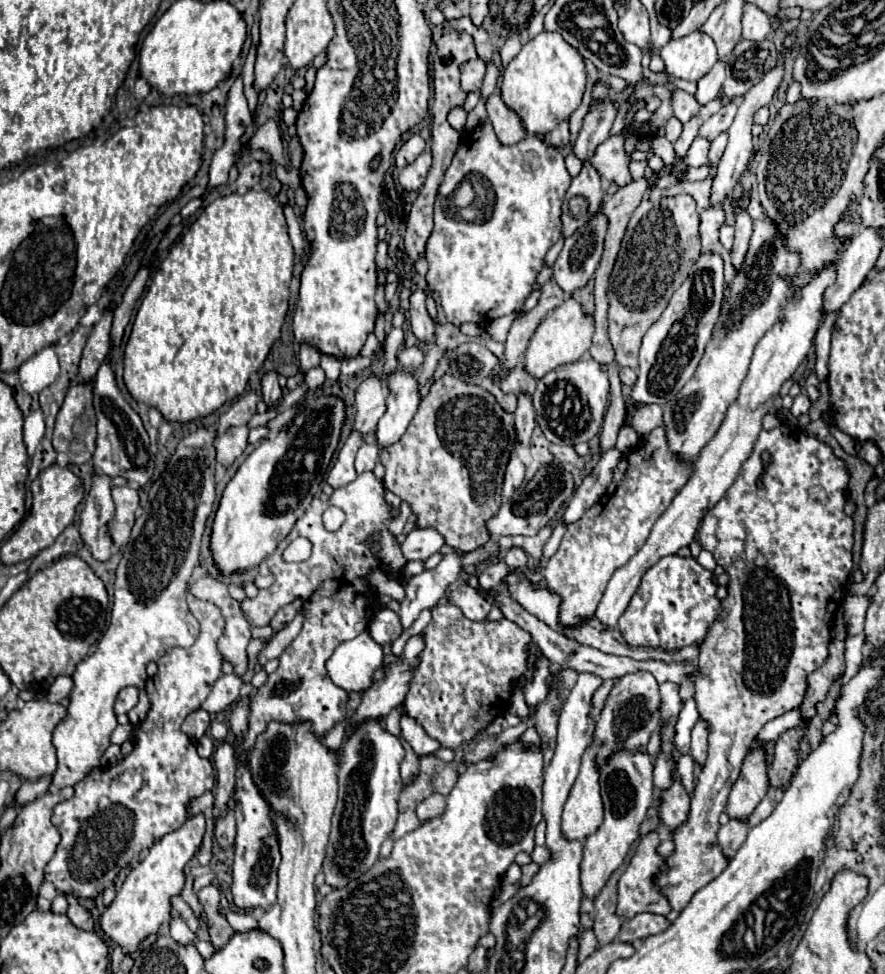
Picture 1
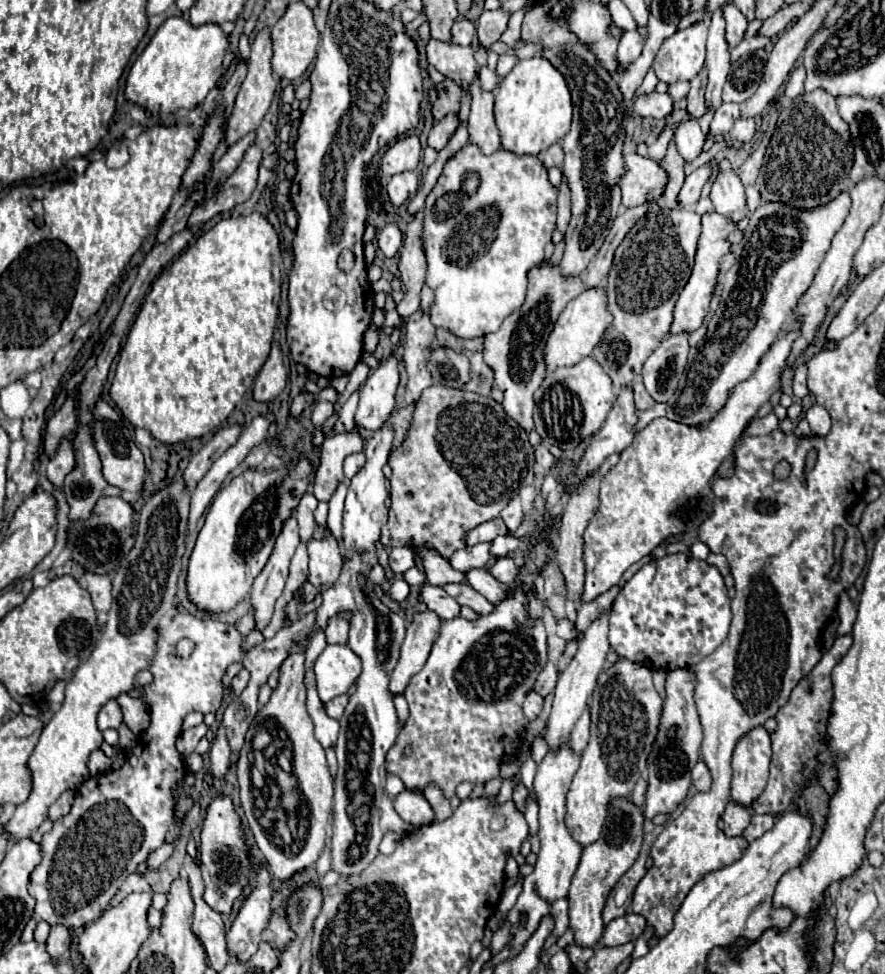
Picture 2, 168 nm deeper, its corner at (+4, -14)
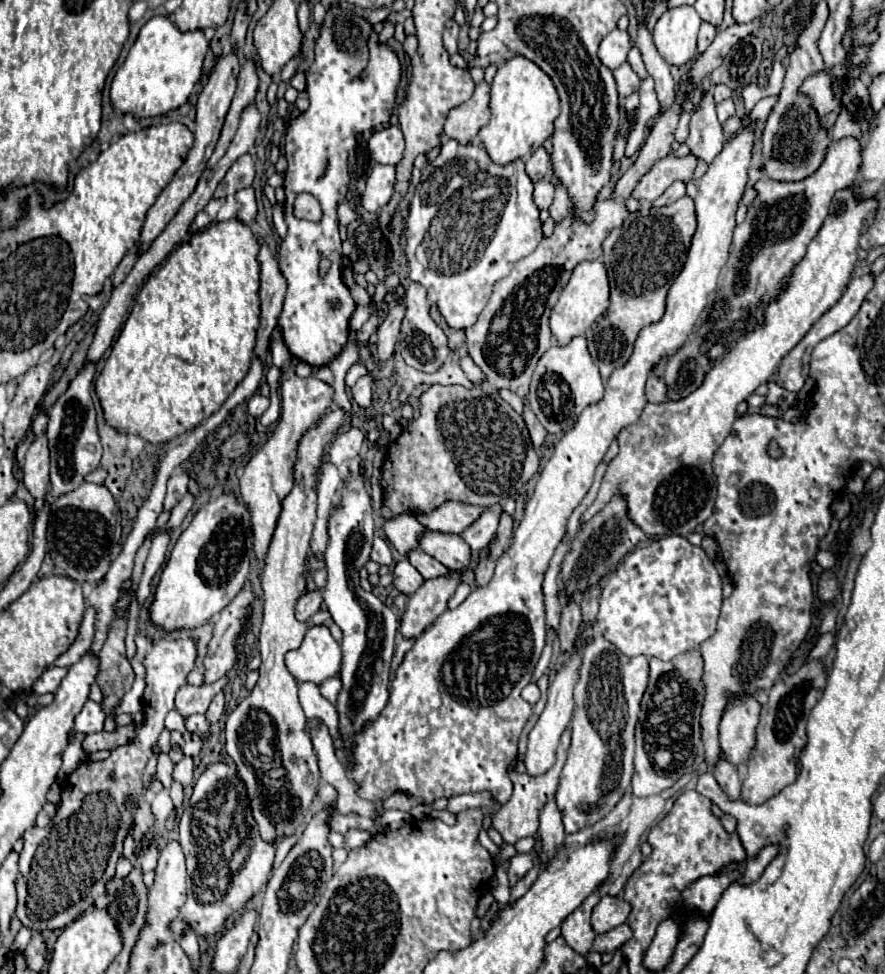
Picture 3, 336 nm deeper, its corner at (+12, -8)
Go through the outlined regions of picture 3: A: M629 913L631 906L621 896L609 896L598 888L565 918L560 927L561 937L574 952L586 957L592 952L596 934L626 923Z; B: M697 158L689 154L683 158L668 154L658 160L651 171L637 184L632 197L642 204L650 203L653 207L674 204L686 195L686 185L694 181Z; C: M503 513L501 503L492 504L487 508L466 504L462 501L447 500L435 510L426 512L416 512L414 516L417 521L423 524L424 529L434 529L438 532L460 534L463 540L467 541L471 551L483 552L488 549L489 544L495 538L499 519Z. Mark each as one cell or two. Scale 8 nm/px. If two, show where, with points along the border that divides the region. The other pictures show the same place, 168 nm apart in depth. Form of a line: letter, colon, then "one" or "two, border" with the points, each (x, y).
A: two, border (602, 893), (592, 908), (589, 918), (590, 925), (596, 933)
B: two, border (685, 185), (682, 181), (673, 181), (652, 203)
C: two, border (484, 508), (473, 521), (461, 534)

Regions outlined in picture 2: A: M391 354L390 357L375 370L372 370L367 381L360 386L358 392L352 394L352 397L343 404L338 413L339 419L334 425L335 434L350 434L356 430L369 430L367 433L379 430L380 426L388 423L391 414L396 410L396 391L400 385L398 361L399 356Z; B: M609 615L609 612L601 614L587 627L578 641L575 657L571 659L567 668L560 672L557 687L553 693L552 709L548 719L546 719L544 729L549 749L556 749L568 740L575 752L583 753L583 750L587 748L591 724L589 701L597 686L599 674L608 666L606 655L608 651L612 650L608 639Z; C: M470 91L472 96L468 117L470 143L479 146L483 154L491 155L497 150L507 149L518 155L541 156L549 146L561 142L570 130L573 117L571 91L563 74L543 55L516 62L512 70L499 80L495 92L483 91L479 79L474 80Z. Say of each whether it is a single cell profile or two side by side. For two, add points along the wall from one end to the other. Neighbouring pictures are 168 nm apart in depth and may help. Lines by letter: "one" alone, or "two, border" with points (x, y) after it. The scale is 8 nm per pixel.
A: two, border (357, 392), (357, 404), (353, 417), (357, 429)
B: two, border (588, 704), (576, 719), (569, 734), (569, 739)
C: two, border (494, 92), (493, 115), (502, 148)

